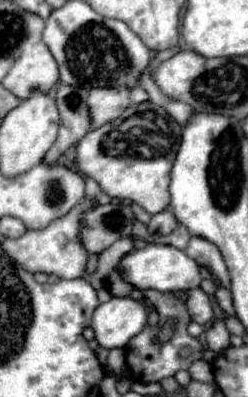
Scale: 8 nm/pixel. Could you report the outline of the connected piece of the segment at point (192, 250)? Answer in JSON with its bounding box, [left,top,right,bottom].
[186,236,230,286]

